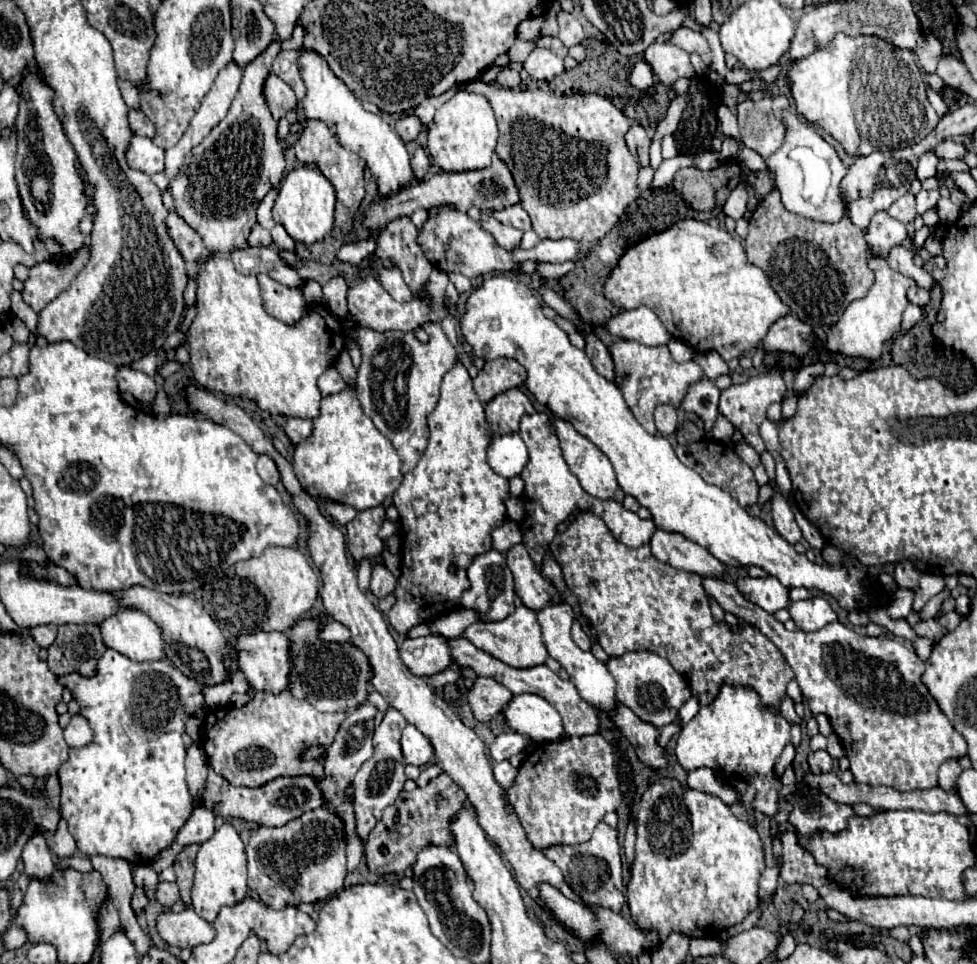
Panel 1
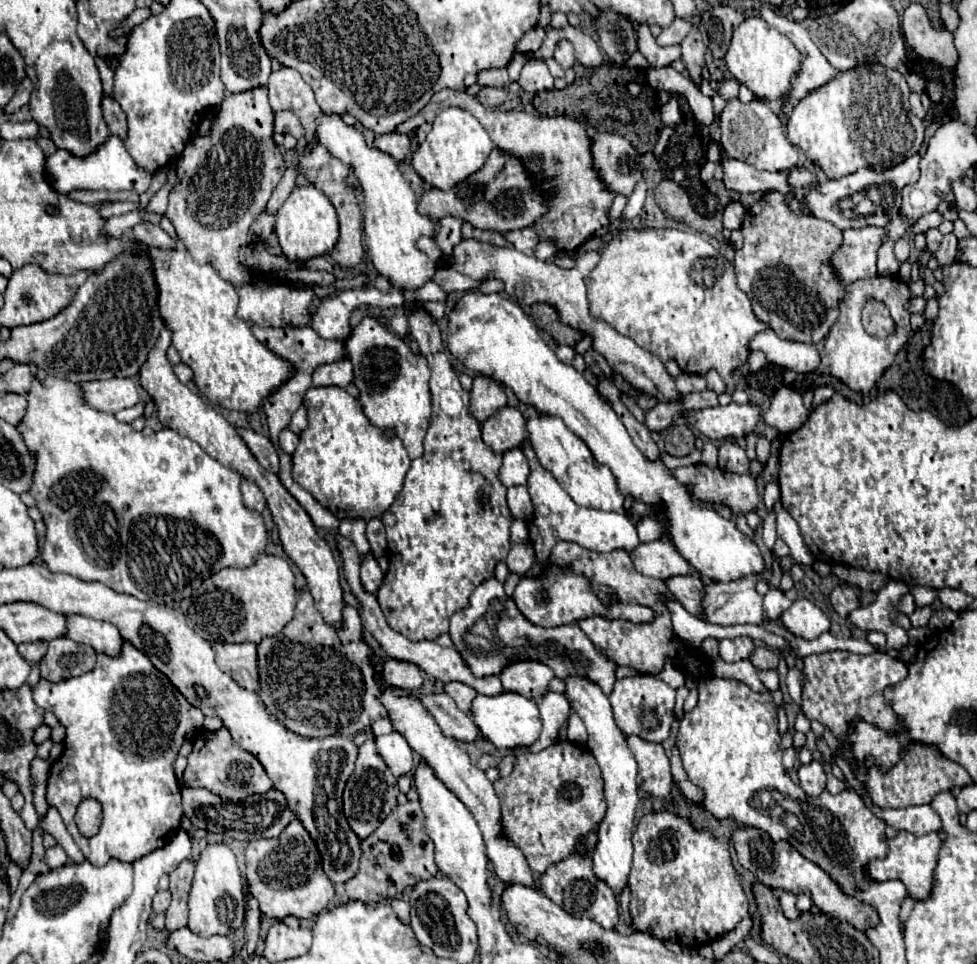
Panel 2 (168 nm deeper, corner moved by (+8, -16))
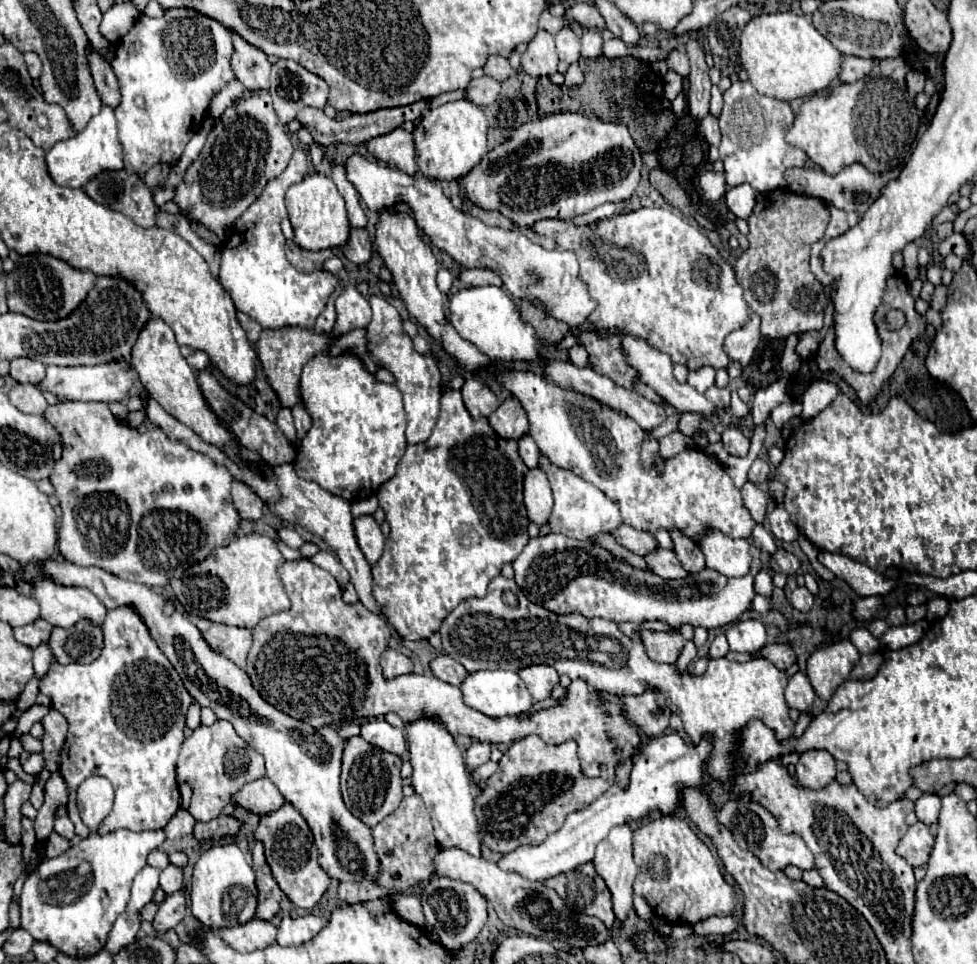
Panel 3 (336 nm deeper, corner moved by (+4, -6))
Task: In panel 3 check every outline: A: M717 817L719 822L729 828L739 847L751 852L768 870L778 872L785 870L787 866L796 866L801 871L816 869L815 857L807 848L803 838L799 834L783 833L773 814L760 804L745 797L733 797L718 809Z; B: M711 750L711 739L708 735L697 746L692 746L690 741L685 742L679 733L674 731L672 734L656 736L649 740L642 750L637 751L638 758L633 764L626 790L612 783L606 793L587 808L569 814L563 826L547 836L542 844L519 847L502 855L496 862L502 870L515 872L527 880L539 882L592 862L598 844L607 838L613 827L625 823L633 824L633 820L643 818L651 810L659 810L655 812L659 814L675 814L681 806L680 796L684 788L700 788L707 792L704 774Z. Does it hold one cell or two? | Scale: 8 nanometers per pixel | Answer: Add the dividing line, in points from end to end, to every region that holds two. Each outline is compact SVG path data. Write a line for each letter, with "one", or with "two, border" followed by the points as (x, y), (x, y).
A: one
B: one

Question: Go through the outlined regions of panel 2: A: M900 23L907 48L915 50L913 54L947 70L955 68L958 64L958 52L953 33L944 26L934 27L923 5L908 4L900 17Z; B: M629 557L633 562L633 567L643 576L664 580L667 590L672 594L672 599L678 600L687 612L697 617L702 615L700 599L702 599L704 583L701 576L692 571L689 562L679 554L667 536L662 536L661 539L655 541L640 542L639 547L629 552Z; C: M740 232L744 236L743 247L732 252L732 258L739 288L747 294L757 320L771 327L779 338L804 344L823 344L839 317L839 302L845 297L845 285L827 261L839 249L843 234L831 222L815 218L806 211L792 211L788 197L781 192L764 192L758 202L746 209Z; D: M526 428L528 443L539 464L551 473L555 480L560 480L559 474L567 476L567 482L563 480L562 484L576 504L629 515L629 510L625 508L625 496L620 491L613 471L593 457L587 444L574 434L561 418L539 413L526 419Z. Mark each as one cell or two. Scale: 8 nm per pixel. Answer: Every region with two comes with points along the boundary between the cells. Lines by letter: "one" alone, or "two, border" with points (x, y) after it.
A: one
B: two, border (693, 572), (683, 575), (672, 575), (664, 580)
C: one
D: one

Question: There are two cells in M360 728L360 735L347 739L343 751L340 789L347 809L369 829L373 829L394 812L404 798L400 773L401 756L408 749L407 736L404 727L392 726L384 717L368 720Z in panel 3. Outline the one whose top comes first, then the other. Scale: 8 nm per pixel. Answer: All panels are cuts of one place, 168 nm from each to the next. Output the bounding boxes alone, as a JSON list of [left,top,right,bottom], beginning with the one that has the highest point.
[[360,717,408,757],[340,735,403,829]]

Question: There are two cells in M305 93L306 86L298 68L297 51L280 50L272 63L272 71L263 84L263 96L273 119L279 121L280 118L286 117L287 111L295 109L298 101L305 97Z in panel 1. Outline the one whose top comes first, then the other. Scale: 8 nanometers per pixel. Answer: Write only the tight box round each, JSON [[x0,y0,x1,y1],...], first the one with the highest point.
[[272,50,306,101],[263,71,298,121]]

